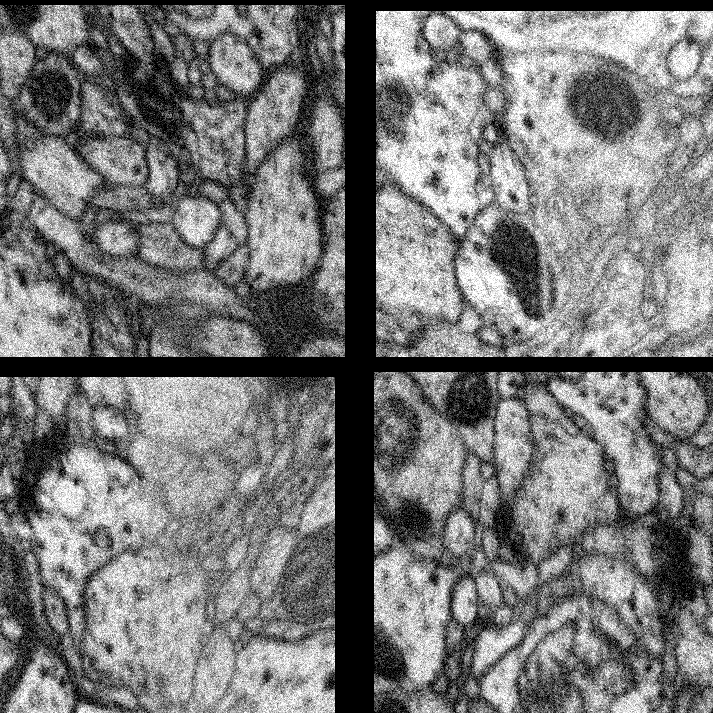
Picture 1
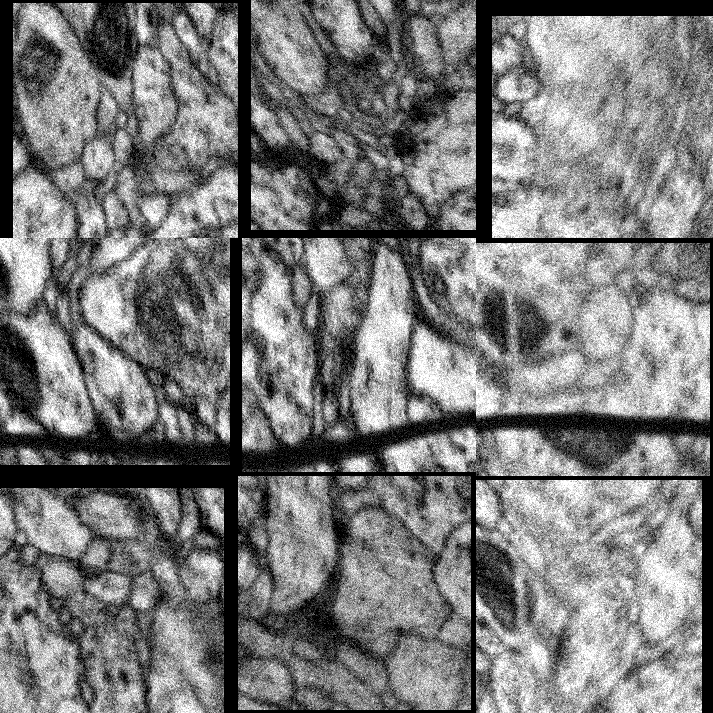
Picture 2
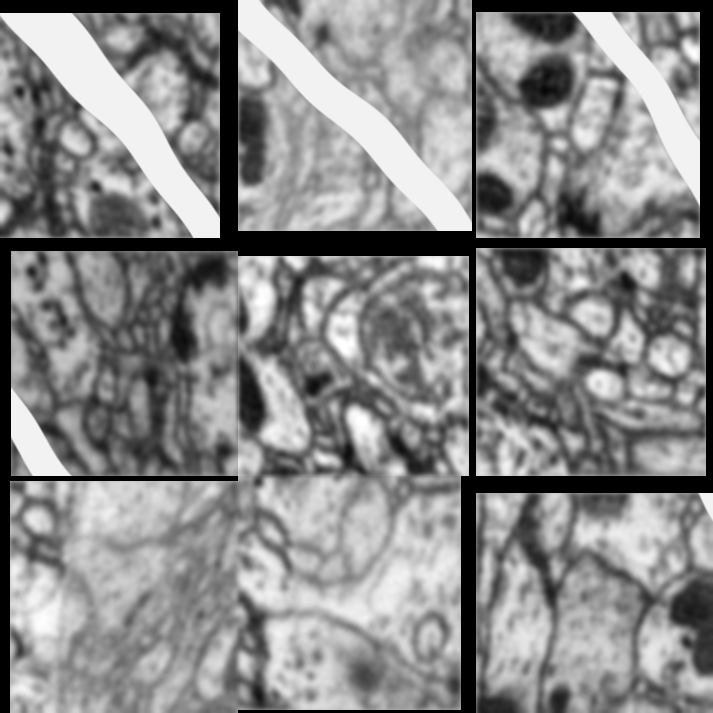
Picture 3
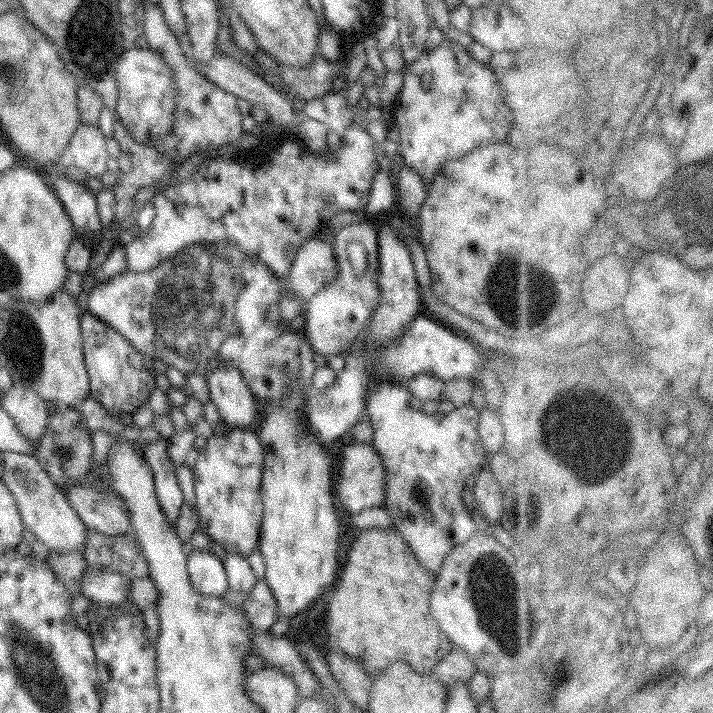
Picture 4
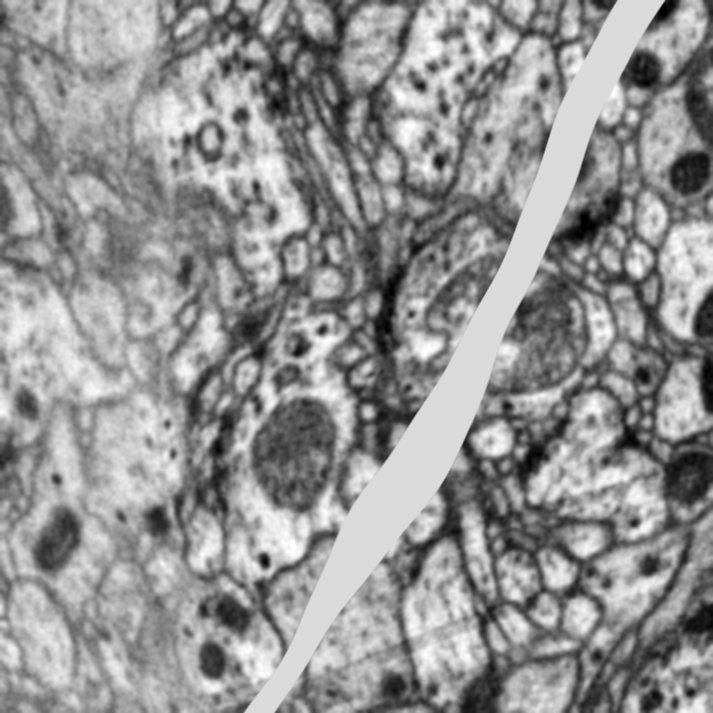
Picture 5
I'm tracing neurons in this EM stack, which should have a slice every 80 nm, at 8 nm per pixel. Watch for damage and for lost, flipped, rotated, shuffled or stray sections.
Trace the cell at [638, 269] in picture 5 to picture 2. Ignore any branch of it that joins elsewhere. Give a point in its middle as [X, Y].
[90, 228]

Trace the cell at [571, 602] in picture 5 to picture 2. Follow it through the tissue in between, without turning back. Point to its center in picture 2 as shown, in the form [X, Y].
[112, 588]

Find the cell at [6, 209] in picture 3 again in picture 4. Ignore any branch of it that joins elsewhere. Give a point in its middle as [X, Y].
[230, 396]

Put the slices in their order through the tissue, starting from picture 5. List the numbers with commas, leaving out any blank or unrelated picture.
5, 3, 1, 2, 4

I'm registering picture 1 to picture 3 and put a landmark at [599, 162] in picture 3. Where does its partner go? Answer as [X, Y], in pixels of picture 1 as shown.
[518, 486]

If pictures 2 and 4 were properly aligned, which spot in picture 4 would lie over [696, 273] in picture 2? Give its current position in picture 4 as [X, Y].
[693, 241]

